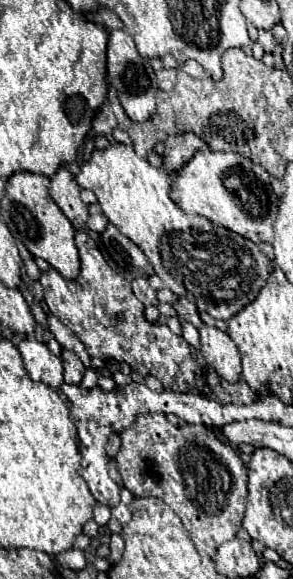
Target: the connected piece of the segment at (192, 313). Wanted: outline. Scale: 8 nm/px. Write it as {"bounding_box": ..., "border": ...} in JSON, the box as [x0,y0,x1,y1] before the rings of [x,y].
{"bounding_box":[173,297,203,329],"border":[[[177,297],[177,301],[173,303],[175,311],[177,311],[177,317],[179,321],[187,321],[191,325],[195,325],[197,329],[203,327],[203,321],[201,321],[201,315],[199,315],[199,309],[193,301],[185,299],[185,297]]]}

